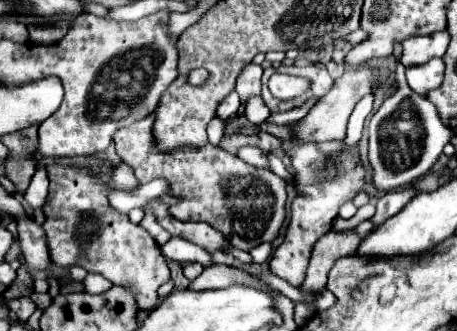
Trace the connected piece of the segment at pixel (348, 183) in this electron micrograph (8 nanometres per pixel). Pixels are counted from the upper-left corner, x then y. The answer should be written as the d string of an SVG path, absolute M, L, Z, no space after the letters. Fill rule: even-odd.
M264 124L262 126L266 132L276 134L284 140L284 152L292 156L294 168L296 168L296 178L298 186L296 192L302 194L292 202L292 216L290 216L290 226L286 230L286 238L282 246L278 246L270 258L270 272L284 278L292 286L302 286L310 252L320 236L330 232L332 218L338 214L338 208L346 202L352 200L356 192L362 190L362 180L364 180L364 170L360 164L354 162L354 152L356 148L344 148L342 142L322 142L322 144L294 144L292 142L292 130L290 126L274 126L274 124Z

